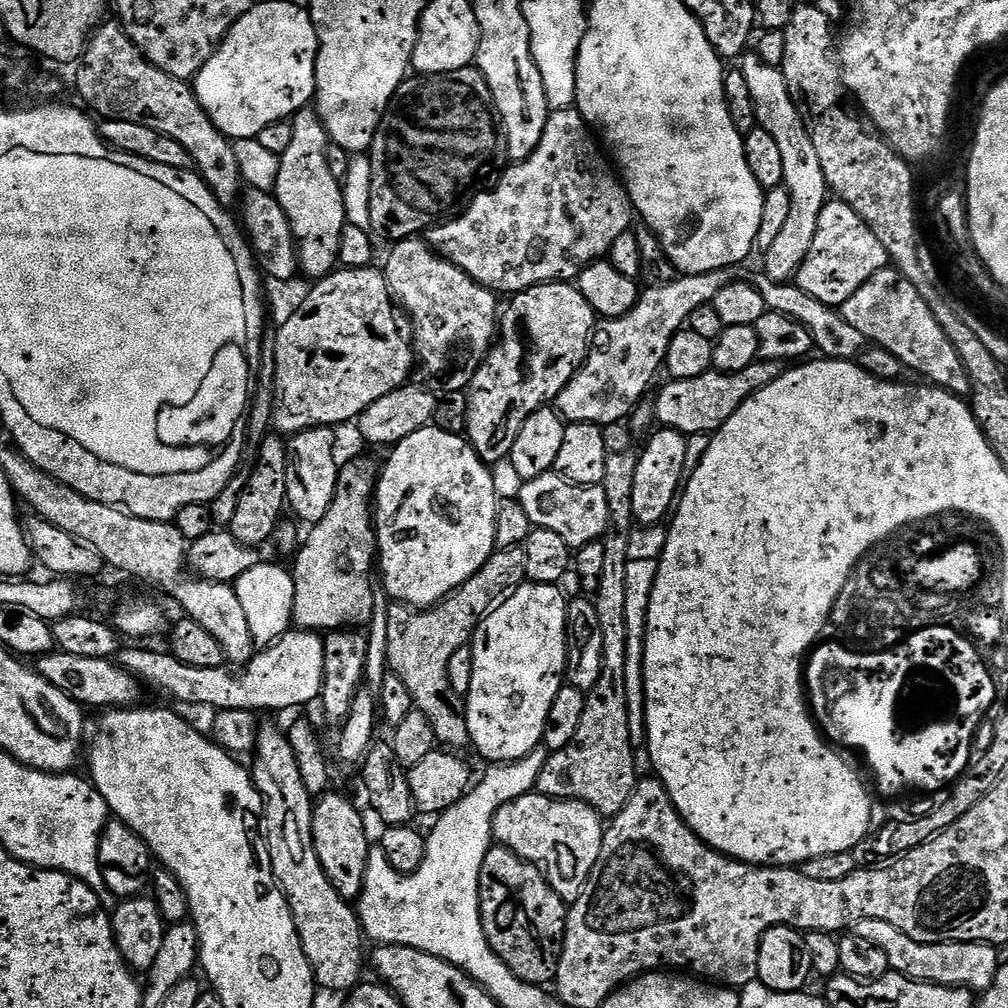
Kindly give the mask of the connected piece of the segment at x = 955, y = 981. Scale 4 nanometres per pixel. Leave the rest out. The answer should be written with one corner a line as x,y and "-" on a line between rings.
866,918
854,926
854,935
867,938
881,950
886,950
886,958
891,971
909,976
911,980
925,980
931,984
949,984
955,988
970,988
973,993
983,994
994,982
996,972
1000,969
1002,957
990,944
974,942
958,942
957,944
923,944
914,942
898,926
890,926
890,922
882,922
878,918

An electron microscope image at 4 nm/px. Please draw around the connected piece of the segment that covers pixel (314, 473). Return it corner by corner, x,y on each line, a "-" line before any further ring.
311,428
297,432
287,441
288,469
286,470
287,507
308,526
326,518
330,502
334,498
336,479
340,473
336,460
336,436
332,428

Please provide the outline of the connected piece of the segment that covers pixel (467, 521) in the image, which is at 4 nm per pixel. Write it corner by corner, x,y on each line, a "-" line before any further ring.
429,426
410,434
410,438
402,438
391,449
388,461
382,464
382,471
379,473
376,482
376,494
374,497
374,523
376,525
376,547
378,549
378,576
384,579
383,591
387,593
393,601
409,604
412,608
431,608
433,604
438,604
446,599
448,595
458,586
462,586
478,570
482,570
485,562
492,557
492,553
497,551
496,547
496,506
498,495
496,496
496,484
492,481
493,469
484,463
482,458
472,449
471,444
463,435
455,436
452,432
447,432
444,428

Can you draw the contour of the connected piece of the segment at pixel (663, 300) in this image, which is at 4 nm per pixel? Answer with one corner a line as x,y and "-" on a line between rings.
743,267
719,268
706,274
677,275
674,282
669,284
654,284
645,287
640,297
625,316
619,316
613,320
601,319
598,327
592,334
592,343
588,349
588,356
582,367
576,369
574,378
566,382
566,386
556,396
554,407
568,424
599,424
609,426
619,420
627,421
636,407
645,399
648,387
656,380
656,375
664,368
666,350
670,350
670,342
674,334
678,334
681,328
688,322
688,316
698,310
698,306
711,304
712,299
722,290
722,286
733,284
735,280
745,279
746,273

